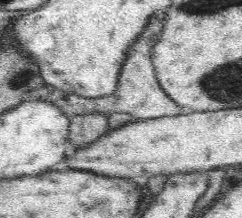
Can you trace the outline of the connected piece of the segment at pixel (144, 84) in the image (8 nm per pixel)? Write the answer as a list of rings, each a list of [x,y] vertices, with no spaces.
[[[158,19],[150,21],[150,27],[146,31],[142,31],[142,39],[138,39],[138,43],[134,41],[130,45],[130,49],[126,51],[126,61],[122,65],[120,77],[118,77],[118,87],[116,91],[110,95],[103,96],[98,100],[85,100],[78,94],[71,94],[51,85],[44,84],[42,87],[28,90],[23,97],[23,101],[45,101],[59,107],[64,115],[84,115],[84,113],[129,113],[134,117],[135,121],[141,119],[158,119],[158,117],[174,117],[184,113],[182,107],[176,107],[174,100],[170,99],[166,92],[160,87],[160,82],[156,79],[156,71],[152,59],[152,47],[154,43],[160,39],[162,33],[162,25]]]

